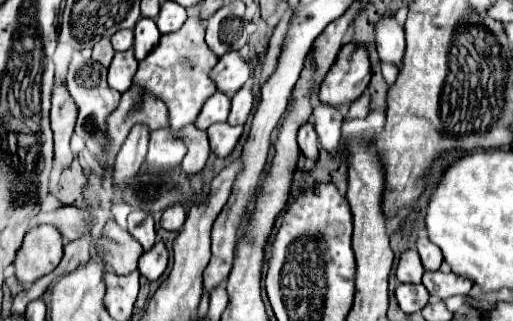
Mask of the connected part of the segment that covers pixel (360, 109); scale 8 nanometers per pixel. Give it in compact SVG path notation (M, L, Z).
M364 91L364 93L362 93L362 97L360 97L360 99L356 99L356 101L350 105L349 112L345 116L345 121L357 117L360 117L360 119L362 119L362 117L366 117L366 115L368 115L368 111L370 111L368 103L370 103L370 93L368 93L368 91Z

